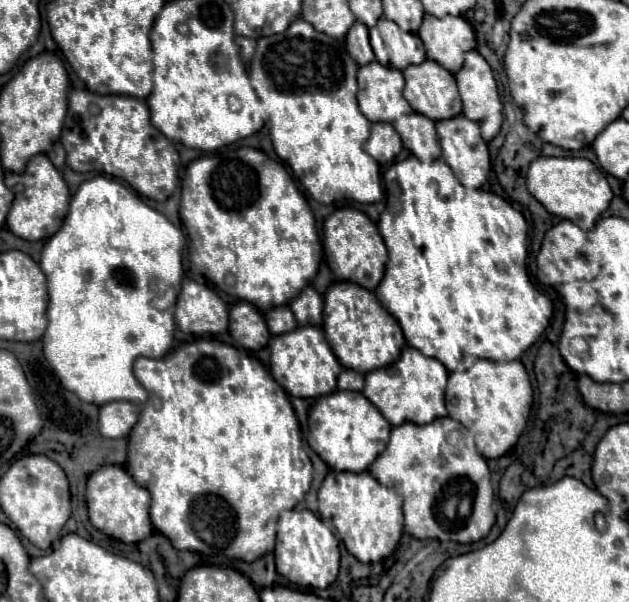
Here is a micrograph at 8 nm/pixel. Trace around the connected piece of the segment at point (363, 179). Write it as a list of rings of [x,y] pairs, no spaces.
[[[303,18],[293,20],[283,34],[259,38],[257,50],[249,62],[251,84],[269,110],[269,132],[277,156],[289,164],[301,186],[321,204],[343,198],[369,204],[383,198],[379,164],[365,152],[371,122],[357,106],[357,68],[357,62],[347,54],[341,40],[319,34],[309,22],[303,22]]]

